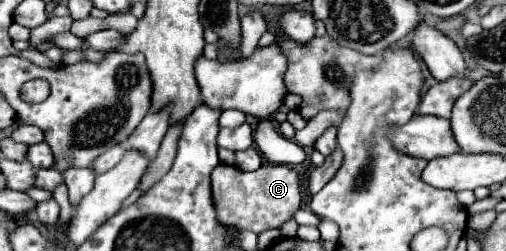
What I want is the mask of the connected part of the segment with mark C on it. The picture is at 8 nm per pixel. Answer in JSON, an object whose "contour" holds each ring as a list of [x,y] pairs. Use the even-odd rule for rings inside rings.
{"contour":[[[266,163],[258,171],[242,171],[232,165],[218,165],[212,171],[212,197],[218,213],[218,221],[238,231],[262,233],[282,227],[300,209],[300,177],[298,171],[288,165]]]}

